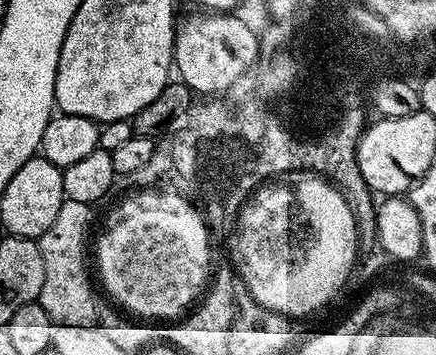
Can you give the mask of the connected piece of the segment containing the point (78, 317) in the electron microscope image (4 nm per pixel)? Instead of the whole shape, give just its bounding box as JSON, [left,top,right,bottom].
[39,199,98,326]

